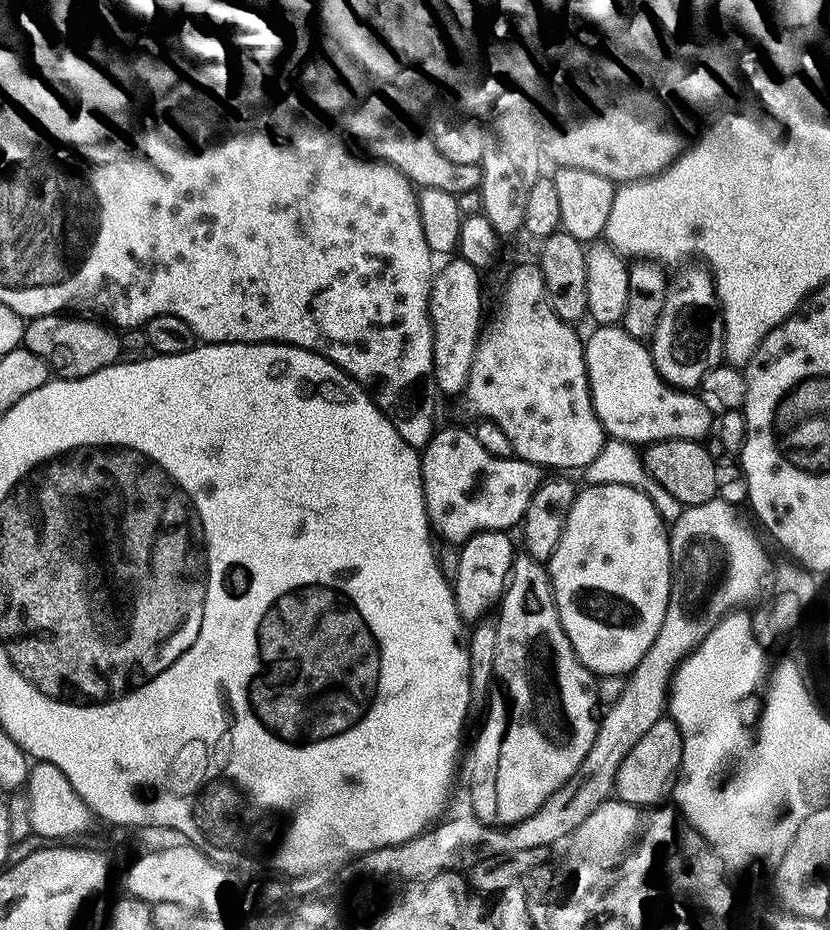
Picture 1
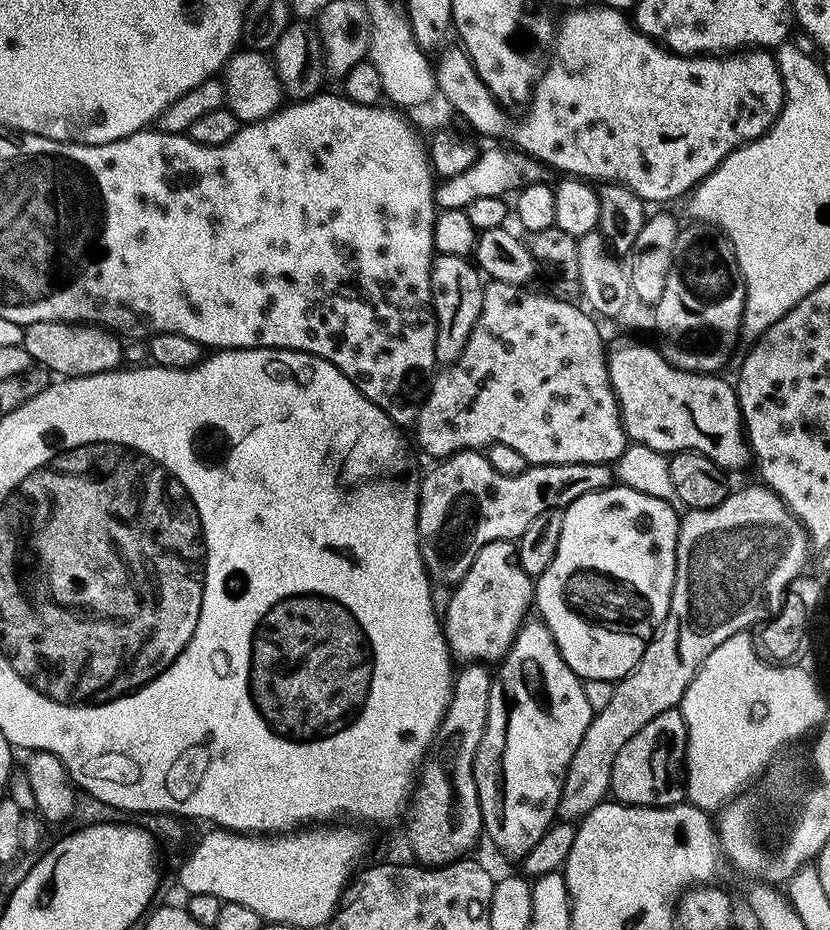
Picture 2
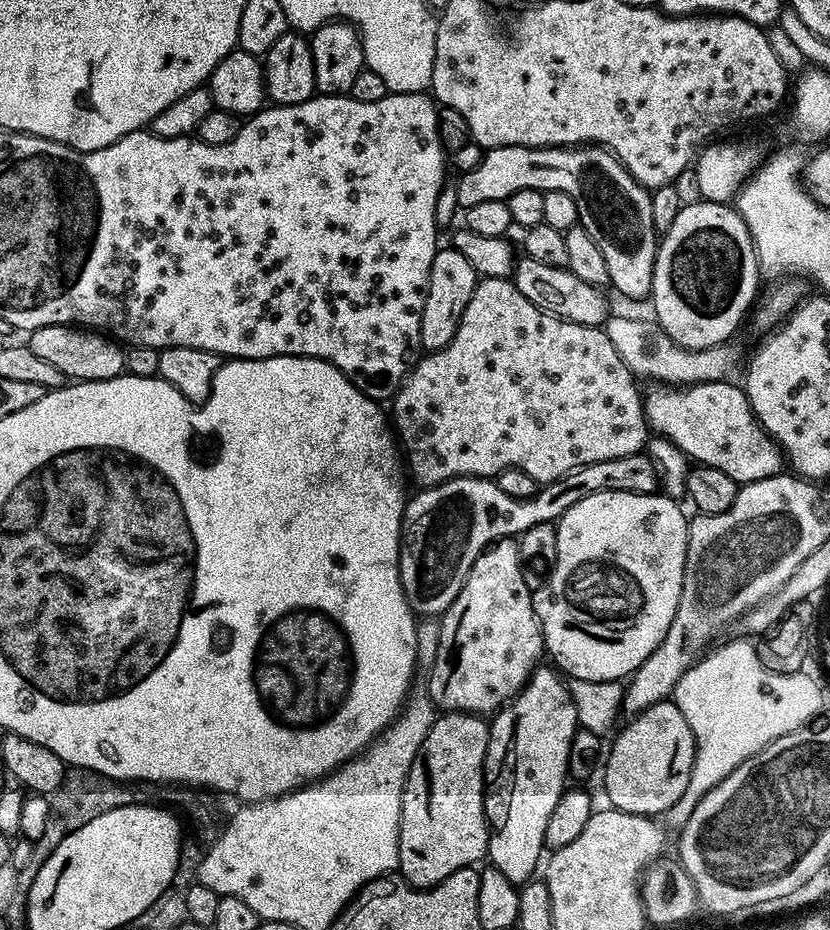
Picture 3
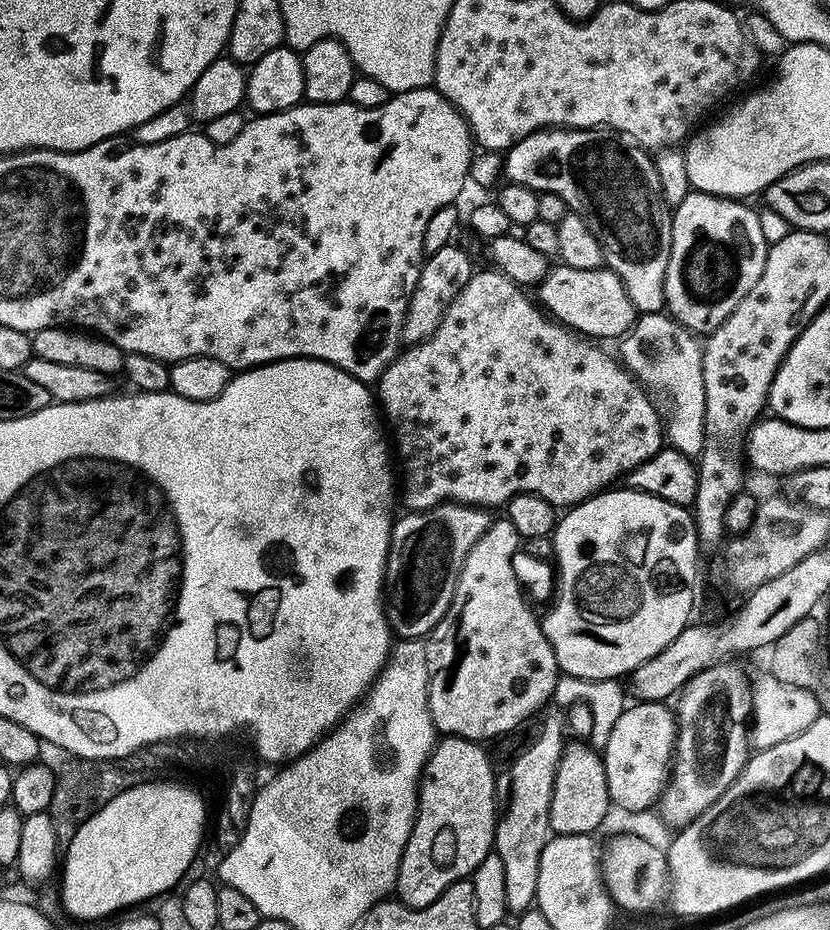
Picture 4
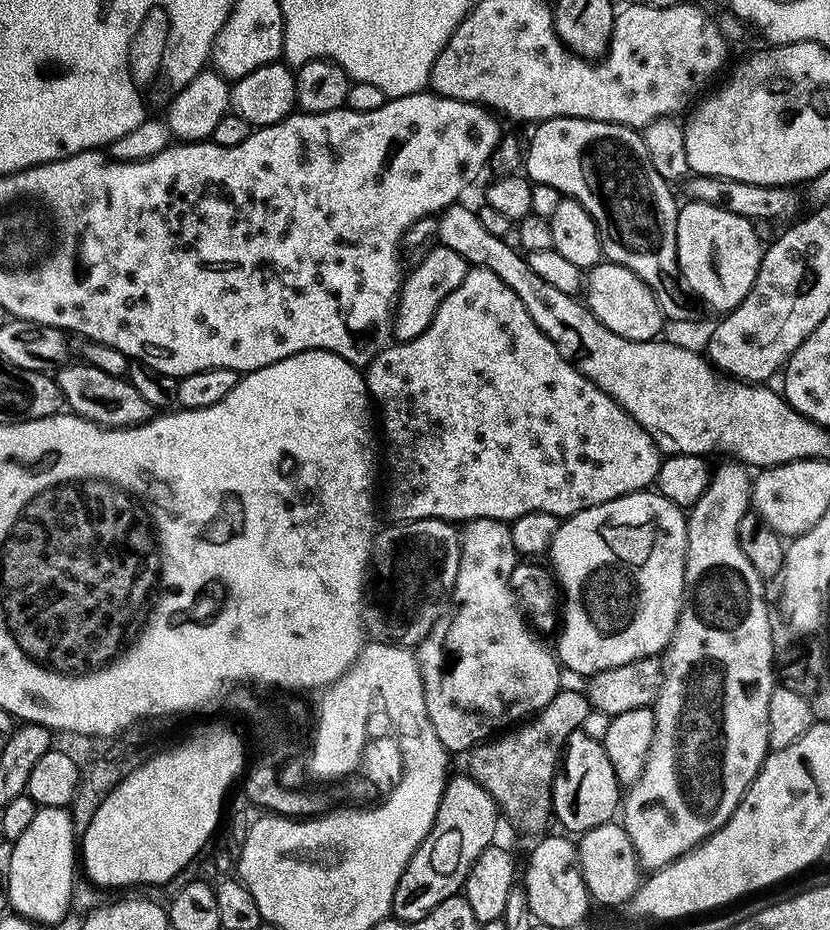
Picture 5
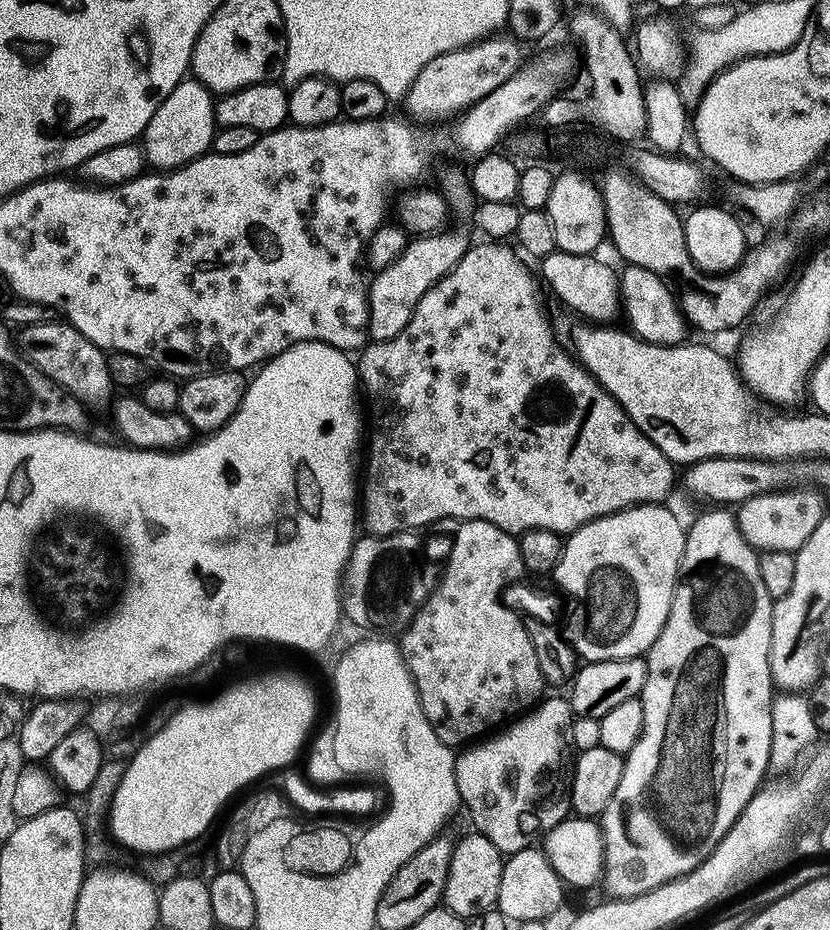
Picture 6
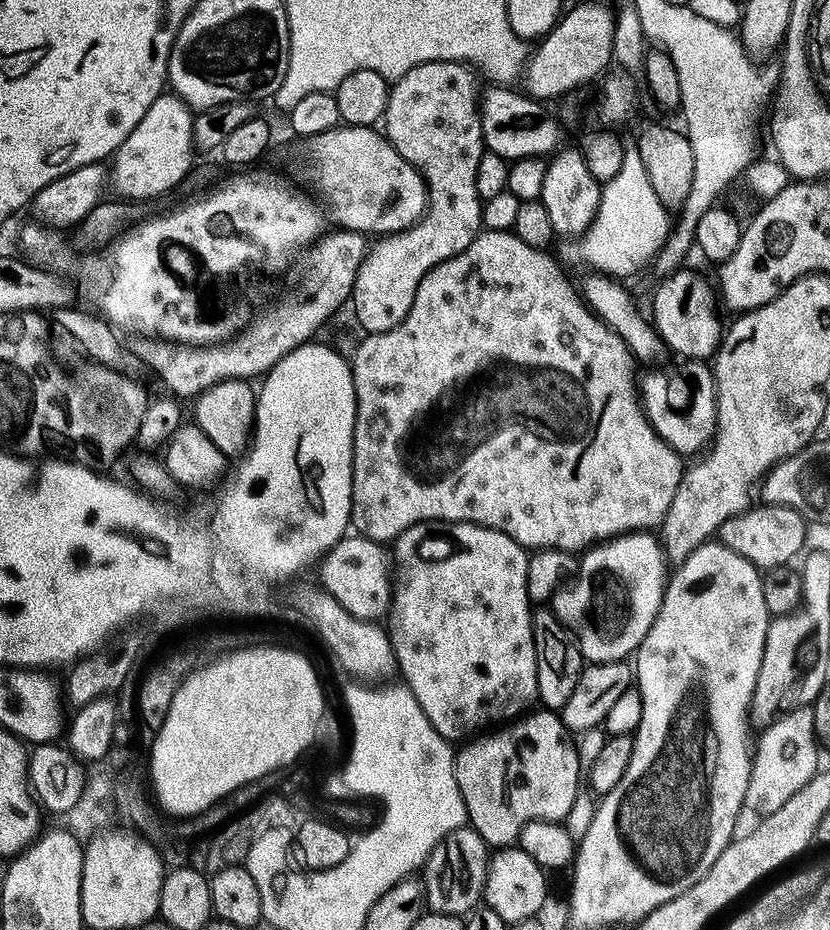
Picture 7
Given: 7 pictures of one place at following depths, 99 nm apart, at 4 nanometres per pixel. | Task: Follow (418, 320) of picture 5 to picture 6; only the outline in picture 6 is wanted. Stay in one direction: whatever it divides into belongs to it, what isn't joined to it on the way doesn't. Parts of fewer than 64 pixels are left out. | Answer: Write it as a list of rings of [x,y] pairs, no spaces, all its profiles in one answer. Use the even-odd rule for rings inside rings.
[[[441,230],[433,232],[431,236],[417,236],[409,239],[408,245],[402,250],[402,254],[397,256],[396,261],[390,266],[379,269],[375,273],[376,277],[373,280],[371,277],[368,284],[367,333],[373,341],[389,340],[398,334],[402,334],[402,330],[406,330],[406,326],[410,322],[414,310],[422,302],[422,296],[442,277],[450,274],[454,270],[454,266],[458,266],[458,262],[462,262],[462,258],[466,255],[470,247],[470,239],[468,240],[468,236],[464,232],[448,231]]]

